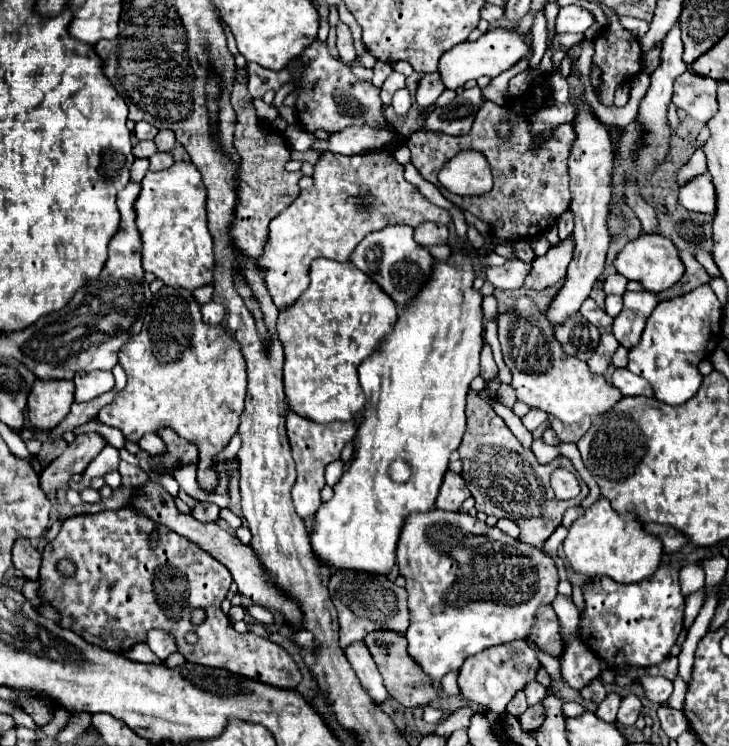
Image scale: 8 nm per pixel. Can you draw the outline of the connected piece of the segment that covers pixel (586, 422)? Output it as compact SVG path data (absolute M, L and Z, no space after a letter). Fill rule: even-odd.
M550 418L550 424L556 430L560 442L574 442L576 444L586 434L586 430L590 426L590 418L584 418L582 422L576 422L576 424L564 424L558 418Z

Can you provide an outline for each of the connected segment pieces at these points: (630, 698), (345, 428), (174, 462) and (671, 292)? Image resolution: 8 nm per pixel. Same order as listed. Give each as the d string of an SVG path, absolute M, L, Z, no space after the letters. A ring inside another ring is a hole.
M628 694L622 698L622 704L620 704L620 710L618 710L618 726L620 728L626 728L626 726L632 726L638 718L638 712L640 712L640 698L636 694Z
M288 412L286 416L286 428L288 428L288 438L290 438L290 446L292 446L292 456L296 460L296 470L298 470L298 480L292 488L292 498L294 498L294 506L296 506L296 514L300 518L310 518L316 514L316 510L322 506L322 498L320 498L320 490L326 484L324 482L324 468L340 458L342 448L354 438L356 434L356 424L362 420L362 414L356 414L350 422L330 422L330 424L316 424L316 422L308 422L306 418L300 418L298 414Z
M164 430L158 434L164 444L168 454L156 462L162 462L164 466L180 466L184 462L196 462L196 446L192 446L190 442L184 442L184 438L176 438L176 434L172 434L172 430Z
M682 250L682 252L680 252L680 258L682 258L684 268L686 268L686 270L684 270L684 276L682 276L672 288L660 292L660 294L658 294L660 300L666 300L666 298L674 298L674 296L686 294L688 290L694 290L696 286L700 286L700 284L708 284L708 282L710 282L708 272L706 272L704 266L694 258L692 252Z

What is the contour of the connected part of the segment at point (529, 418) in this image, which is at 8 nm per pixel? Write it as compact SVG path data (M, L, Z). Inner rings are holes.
M530 410L524 418L522 418L522 424L526 426L526 430L534 430L534 428L538 428L542 422L546 422L548 420L548 414L546 412L542 412L542 410Z

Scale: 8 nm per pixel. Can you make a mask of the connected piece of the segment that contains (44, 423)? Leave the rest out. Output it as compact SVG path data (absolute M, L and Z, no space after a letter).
M36 380L28 396L28 420L32 430L54 430L70 412L74 402L72 382L40 382Z

